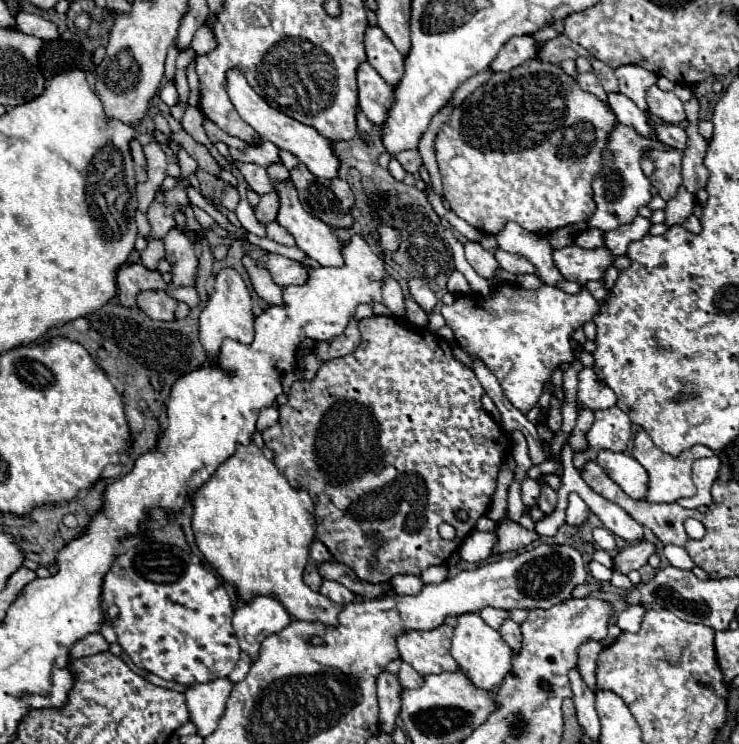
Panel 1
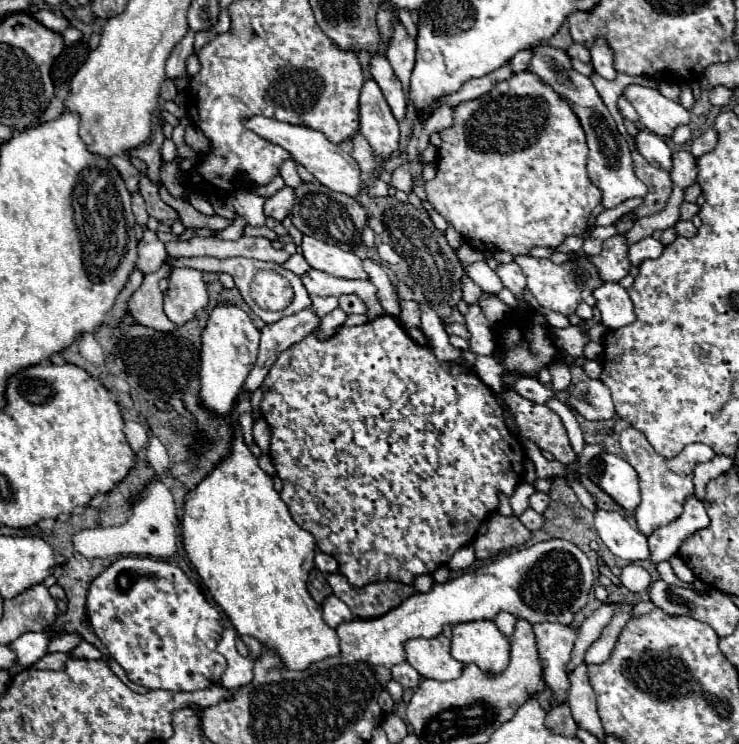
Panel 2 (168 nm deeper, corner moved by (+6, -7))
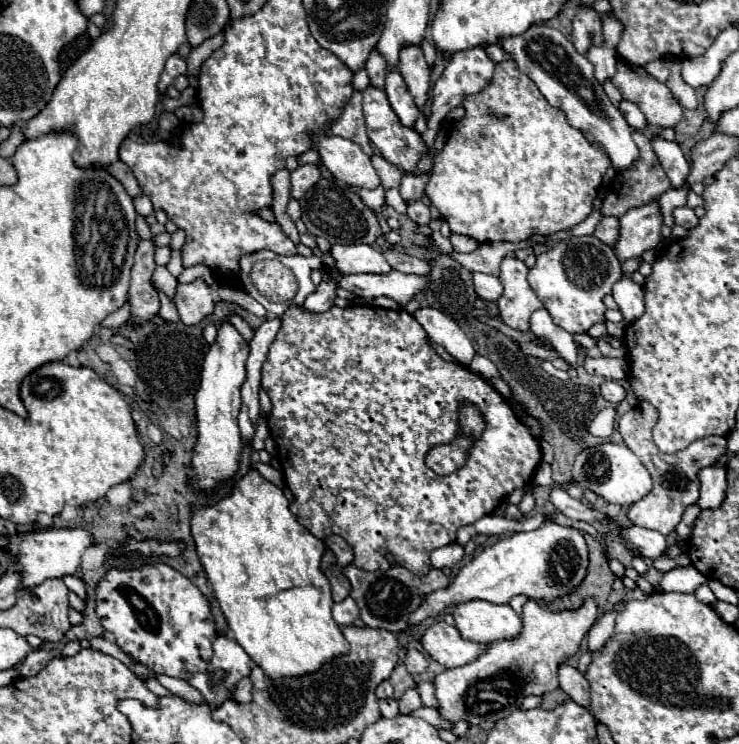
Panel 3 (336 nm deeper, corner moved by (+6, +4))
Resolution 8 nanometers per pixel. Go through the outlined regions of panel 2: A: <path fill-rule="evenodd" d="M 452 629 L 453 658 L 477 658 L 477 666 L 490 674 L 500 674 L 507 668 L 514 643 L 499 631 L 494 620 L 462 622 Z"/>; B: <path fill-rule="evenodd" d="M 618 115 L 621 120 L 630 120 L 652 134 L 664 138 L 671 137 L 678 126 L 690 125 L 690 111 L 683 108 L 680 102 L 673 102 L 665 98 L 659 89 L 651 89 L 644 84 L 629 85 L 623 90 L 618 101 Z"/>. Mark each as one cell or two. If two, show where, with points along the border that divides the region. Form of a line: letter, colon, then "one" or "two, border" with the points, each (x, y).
A: one
B: two, border (622, 96), (638, 113), (639, 123)

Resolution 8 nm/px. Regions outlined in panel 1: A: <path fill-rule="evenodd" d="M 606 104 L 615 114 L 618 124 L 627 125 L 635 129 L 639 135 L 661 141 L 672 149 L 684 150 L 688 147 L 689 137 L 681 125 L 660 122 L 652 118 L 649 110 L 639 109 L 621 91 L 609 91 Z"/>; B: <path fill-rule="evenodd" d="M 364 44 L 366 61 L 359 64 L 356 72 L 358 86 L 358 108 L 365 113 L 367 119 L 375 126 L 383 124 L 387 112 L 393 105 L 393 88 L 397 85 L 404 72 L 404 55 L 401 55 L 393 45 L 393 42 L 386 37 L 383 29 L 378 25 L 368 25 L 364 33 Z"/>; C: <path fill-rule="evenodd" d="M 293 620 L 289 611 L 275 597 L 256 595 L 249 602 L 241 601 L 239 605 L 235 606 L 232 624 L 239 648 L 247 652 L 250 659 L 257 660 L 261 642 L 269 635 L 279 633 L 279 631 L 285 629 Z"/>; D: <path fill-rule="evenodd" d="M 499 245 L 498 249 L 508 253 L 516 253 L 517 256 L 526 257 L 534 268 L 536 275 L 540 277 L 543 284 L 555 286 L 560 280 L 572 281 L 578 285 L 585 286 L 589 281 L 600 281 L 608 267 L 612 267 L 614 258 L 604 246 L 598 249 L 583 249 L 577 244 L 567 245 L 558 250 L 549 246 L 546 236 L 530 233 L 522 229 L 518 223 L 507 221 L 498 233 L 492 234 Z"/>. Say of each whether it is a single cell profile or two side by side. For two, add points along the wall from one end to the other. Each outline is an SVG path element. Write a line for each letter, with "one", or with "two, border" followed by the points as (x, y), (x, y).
A: two, border (644, 110), (648, 125), (656, 139)
B: two, border (366, 59), (374, 70), (391, 86)
C: one
D: two, border (554, 250), (551, 254), (551, 260), (564, 279)

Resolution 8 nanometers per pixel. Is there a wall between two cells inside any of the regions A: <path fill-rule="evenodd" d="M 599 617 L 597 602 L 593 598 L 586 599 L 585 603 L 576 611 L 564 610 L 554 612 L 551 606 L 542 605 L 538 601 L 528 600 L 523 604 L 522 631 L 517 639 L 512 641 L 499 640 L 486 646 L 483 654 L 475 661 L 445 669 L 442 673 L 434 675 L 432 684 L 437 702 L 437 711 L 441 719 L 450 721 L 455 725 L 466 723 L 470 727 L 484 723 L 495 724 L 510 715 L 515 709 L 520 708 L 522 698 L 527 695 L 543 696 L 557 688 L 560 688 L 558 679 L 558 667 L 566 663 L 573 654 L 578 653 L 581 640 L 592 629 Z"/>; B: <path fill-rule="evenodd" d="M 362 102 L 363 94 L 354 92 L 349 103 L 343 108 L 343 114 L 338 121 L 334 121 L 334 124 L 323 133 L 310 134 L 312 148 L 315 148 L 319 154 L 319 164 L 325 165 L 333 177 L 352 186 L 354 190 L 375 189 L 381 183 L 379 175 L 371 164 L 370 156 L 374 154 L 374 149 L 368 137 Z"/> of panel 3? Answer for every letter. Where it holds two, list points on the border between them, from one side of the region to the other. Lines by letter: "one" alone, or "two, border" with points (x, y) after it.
A: one
B: two, border (323, 132), (352, 140), (365, 153), (370, 155)

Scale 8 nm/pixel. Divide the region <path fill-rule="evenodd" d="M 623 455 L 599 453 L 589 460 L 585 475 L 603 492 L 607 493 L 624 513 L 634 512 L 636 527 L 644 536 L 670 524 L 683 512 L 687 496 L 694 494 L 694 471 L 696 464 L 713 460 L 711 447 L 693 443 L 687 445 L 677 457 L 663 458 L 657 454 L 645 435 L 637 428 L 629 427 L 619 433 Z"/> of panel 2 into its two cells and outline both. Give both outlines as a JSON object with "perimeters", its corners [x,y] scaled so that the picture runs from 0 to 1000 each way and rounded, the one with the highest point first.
{"perimeters":[[[[851,574],[838,582],[839,601],[848,621],[865,638],[865,653],[867,672],[858,687],[861,708],[871,720],[881,722],[881,718],[890,710],[907,704],[909,699],[924,688],[924,676],[930,667],[939,664],[939,633],[942,624],[965,618],[968,608],[962,601],[938,595],[930,598],[916,614],[897,616],[889,610],[873,585],[862,575]]],[[[808,610],[797,618],[792,638],[821,663],[844,690],[858,688],[865,680],[865,638],[843,612]]]]}

